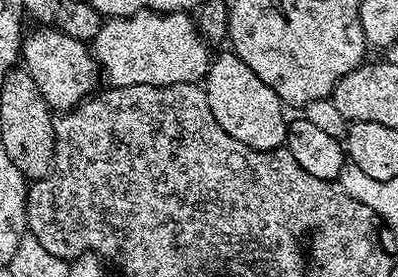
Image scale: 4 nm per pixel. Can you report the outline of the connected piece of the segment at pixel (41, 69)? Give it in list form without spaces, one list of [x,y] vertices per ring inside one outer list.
[[[53,25],[39,27],[42,27],[39,31],[34,31],[31,35],[29,32],[22,40],[20,59],[24,64],[24,70],[30,74],[32,81],[36,81],[36,89],[40,89],[44,101],[51,109],[58,113],[72,111],[87,97],[95,94],[96,88],[99,86],[99,84],[97,85],[98,79],[100,83],[100,68],[93,57],[91,48],[83,40],[68,37]]]

